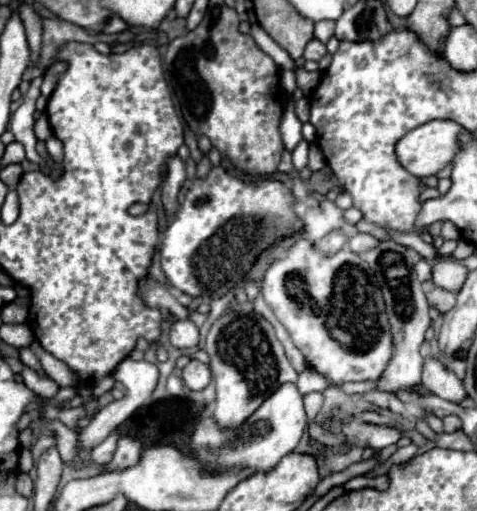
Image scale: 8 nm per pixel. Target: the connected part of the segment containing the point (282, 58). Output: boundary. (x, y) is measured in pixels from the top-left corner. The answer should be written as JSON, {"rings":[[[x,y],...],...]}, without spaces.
{"rings":[[[253,25],[251,27],[251,35],[253,35],[253,39],[257,41],[257,45],[281,67],[281,69],[295,69],[295,61],[291,59],[291,55],[283,49],[283,47],[279,47],[267,33],[265,33],[265,29],[261,27],[261,25]]]}

